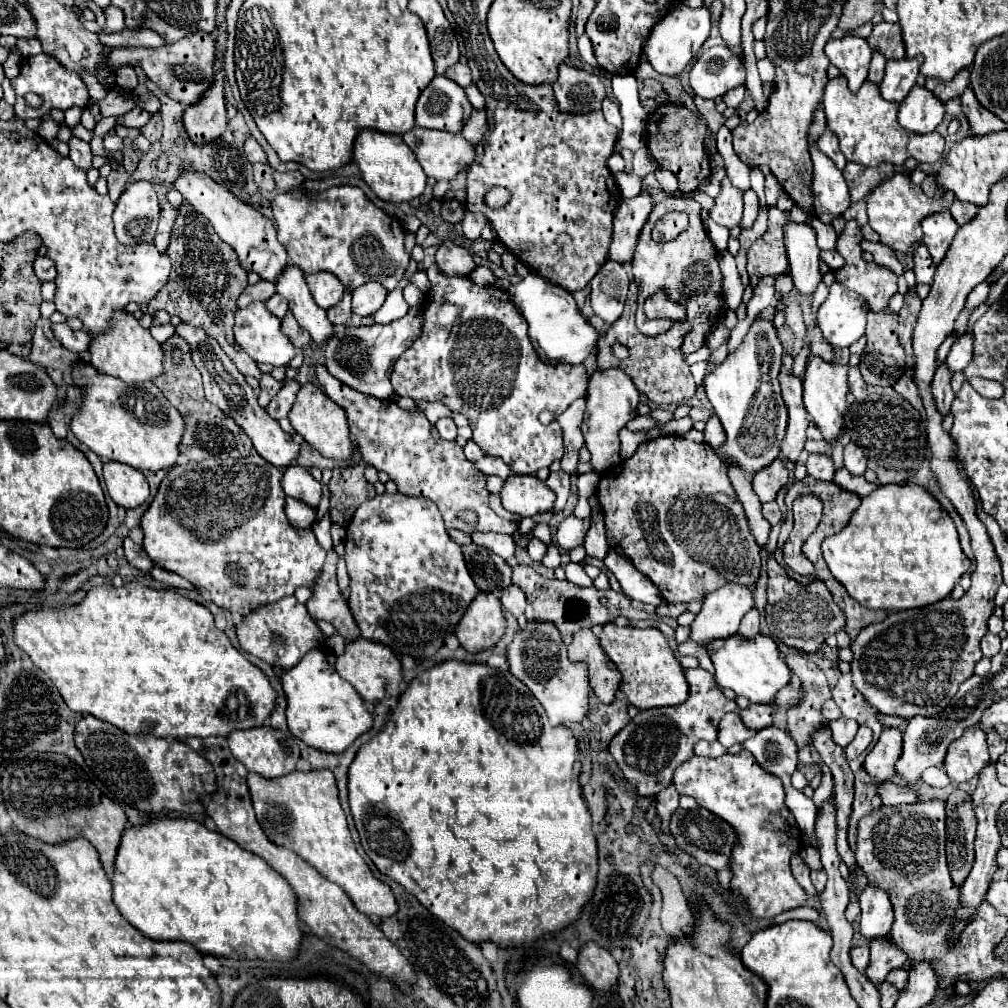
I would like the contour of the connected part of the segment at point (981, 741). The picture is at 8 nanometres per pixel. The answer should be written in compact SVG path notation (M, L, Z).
M973 725L957 741L949 745L947 751L947 775L951 781L969 781L981 773L989 763L985 731L979 725Z

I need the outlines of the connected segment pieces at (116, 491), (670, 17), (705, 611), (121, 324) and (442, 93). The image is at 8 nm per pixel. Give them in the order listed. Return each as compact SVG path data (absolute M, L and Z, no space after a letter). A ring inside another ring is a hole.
M113 461L103 465L103 479L109 497L125 509L141 505L149 497L149 485L145 475L129 465L113 465Z
M677 5L671 9L649 33L647 43L645 43L645 53L653 69L661 75L679 75L687 63L699 53L701 45L707 41L711 29L711 19L709 11L705 7L701 9L689 9L685 5Z
M737 583L709 593L691 625L691 641L707 649L709 641L735 635L743 615L753 609L753 593Z
M125 311L125 317L117 317L117 325L101 337L93 337L89 343L89 361L107 375L119 377L125 383L153 381L161 373L161 345L149 335L149 329L143 329L135 315Z
M433 77L417 101L415 123L419 127L459 133L473 107L465 91L447 77Z

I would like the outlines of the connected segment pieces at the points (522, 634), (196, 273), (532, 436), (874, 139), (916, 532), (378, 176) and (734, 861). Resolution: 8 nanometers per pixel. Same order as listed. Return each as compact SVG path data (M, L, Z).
M533 621L525 629L519 627L513 641L507 645L507 663L509 671L517 679L521 679L543 705L553 725L581 723L583 715L589 709L587 697L591 691L587 681L587 669L581 663L569 661L561 633L551 621Z
M205 245L205 249L189 249L185 257L177 257L177 265L173 267L173 277L167 287L163 287L157 297L149 303L149 315L155 317L157 311L167 311L169 315L177 315L183 323L201 327L209 337L217 339L227 357L237 365L243 375L251 375L259 381L261 391L267 391L271 397L283 387L283 383L275 381L271 375L261 373L257 363L235 343L233 337L233 321L237 311L237 297L243 293L247 283L247 271L237 261L231 245Z
M431 265L427 269L427 277L431 281L431 293L427 297L427 307L423 311L423 333L421 337L397 359L395 367L393 367L393 373L391 373L391 385L395 389L397 395L407 395L407 397L413 397L413 399L425 399L425 401L433 401L437 395L441 395L441 403L445 403L449 409L453 411L459 411L463 413L467 419L469 419L469 425L473 429L473 441L483 449L487 451L489 455L495 455L495 457L501 457L507 467L513 471L513 473L523 473L523 475L533 475L537 473L541 467L549 467L555 459L561 459L563 457L563 439L561 439L561 427L559 423L549 423L549 425L541 425L537 415L541 411L551 411L555 415L563 413L575 399L579 397L585 397L585 389L587 389L587 373L585 373L585 367L583 365L551 365L551 363L543 363L531 341L529 341L529 335L527 335L527 325L525 325L525 319L521 317L521 313L517 311L517 307L513 305L513 301L509 301L509 293L495 287L495 285L475 285L473 281L469 281L469 277L445 277L437 265Z
M843 75L831 79L825 87L823 107L827 115L827 127L833 129L833 133L837 135L841 153L847 161L855 161L869 167L877 167L879 163L889 161L901 167L909 157L915 157L919 163L937 163L943 157L945 139L937 131L921 135L903 129L897 121L899 105L885 101L879 93L879 85L871 81L865 81L857 93L851 93Z
M915 483L881 485L873 489L867 497L863 497L845 529L833 537L825 537L821 549L833 577L843 583L855 601L869 609L905 611L937 603L945 599L957 579L971 569L971 561L959 545L959 535L953 519L923 485Z
M363 129L353 147L353 161L361 171L363 181L373 189L373 193L387 203L403 203L419 197L425 189L425 173L415 159L413 151L403 143L399 135L381 133L375 129Z
M749 751L737 755L727 753L717 759L691 757L677 769L673 783L681 795L693 797L701 807L719 815L737 831L739 843L729 863L733 871L731 889L747 899L755 917L773 919L787 909L805 905L807 893L789 869L791 853L801 843L801 831L783 803L785 793L781 781L763 771Z

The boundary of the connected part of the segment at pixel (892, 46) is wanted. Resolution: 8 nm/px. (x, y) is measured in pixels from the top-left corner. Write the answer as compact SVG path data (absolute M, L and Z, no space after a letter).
M879 23L873 27L871 37L867 39L871 49L881 51L887 59L903 59L905 57L905 43L901 37L899 23Z

